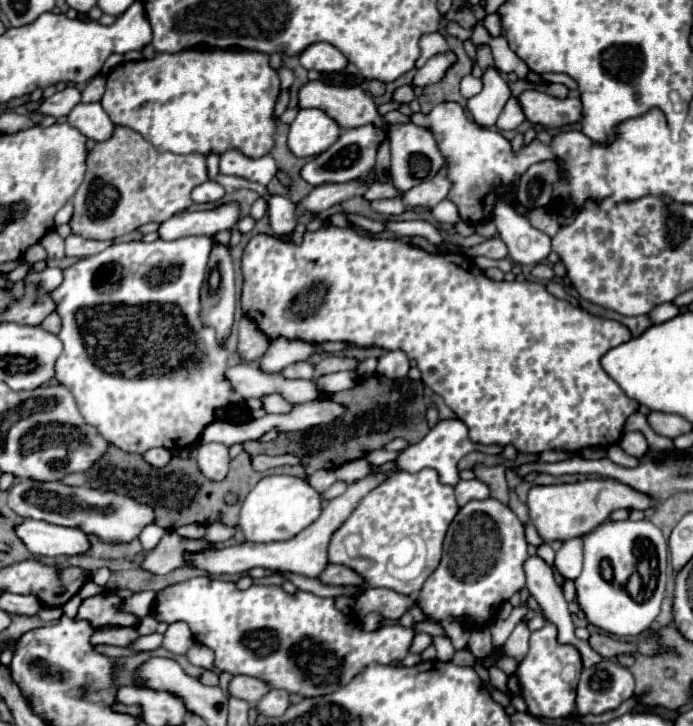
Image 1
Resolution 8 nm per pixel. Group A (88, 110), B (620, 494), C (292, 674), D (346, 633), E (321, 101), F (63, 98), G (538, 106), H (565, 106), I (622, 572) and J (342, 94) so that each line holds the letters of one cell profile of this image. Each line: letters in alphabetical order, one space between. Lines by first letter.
A
B
C D
E J
F
G H
I

